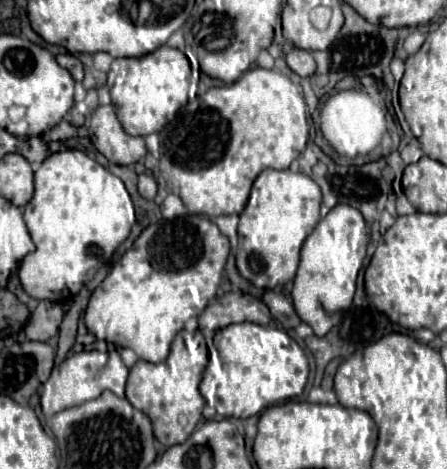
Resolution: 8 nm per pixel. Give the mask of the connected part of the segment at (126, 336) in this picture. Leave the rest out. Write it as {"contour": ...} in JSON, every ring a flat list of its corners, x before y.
{"contour":[[187,215,179,219,161,219,143,229,135,239,133,247,113,265,103,283,93,291,89,305,85,309,85,325,98,340,115,343,119,347,129,347,139,359,149,363,159,363,169,355,169,345,173,337,183,329,185,321,197,317,207,303,215,297,221,283,223,267,229,255,229,239,221,235,215,223,207,217]]}

